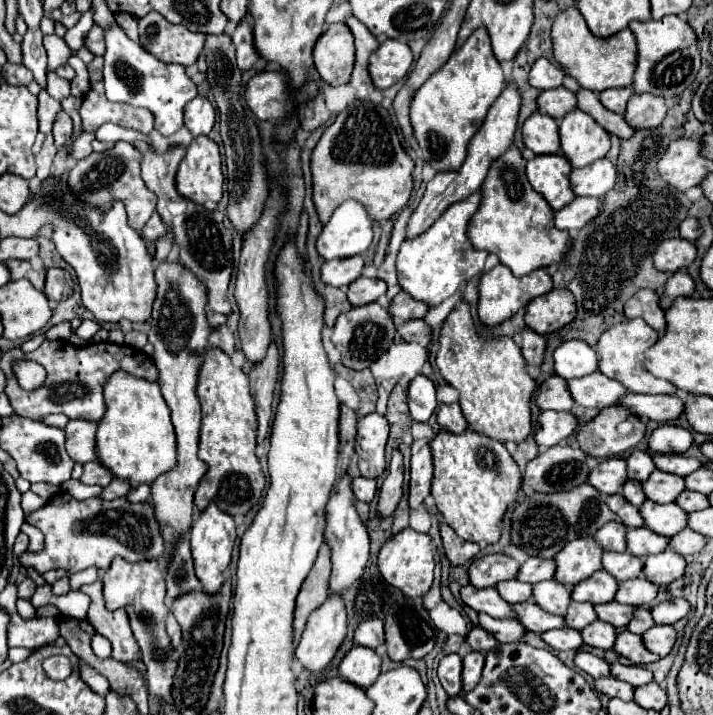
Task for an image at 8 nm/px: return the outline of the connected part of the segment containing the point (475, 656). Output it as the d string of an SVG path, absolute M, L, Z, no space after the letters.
M471 651L463 657L463 691L465 693L481 681L483 665L485 665L485 655L479 651Z

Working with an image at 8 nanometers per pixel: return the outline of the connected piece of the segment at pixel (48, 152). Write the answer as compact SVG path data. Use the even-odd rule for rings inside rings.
M47 135L45 143L43 143L43 149L35 155L35 161L37 161L37 179L39 181L45 181L45 177L49 179L53 157L55 157L55 143L53 143L53 137Z

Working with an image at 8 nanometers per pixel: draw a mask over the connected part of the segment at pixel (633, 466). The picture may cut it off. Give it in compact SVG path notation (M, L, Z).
M633 451L631 457L627 459L627 469L629 469L629 479L645 481L655 471L655 463L649 453Z

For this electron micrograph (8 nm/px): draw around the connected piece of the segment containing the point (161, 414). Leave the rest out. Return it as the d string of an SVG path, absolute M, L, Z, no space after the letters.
M115 371L103 385L103 397L107 411L97 429L97 455L101 463L107 465L115 477L129 479L131 487L153 483L153 479L173 467L177 457L171 413L159 385Z

